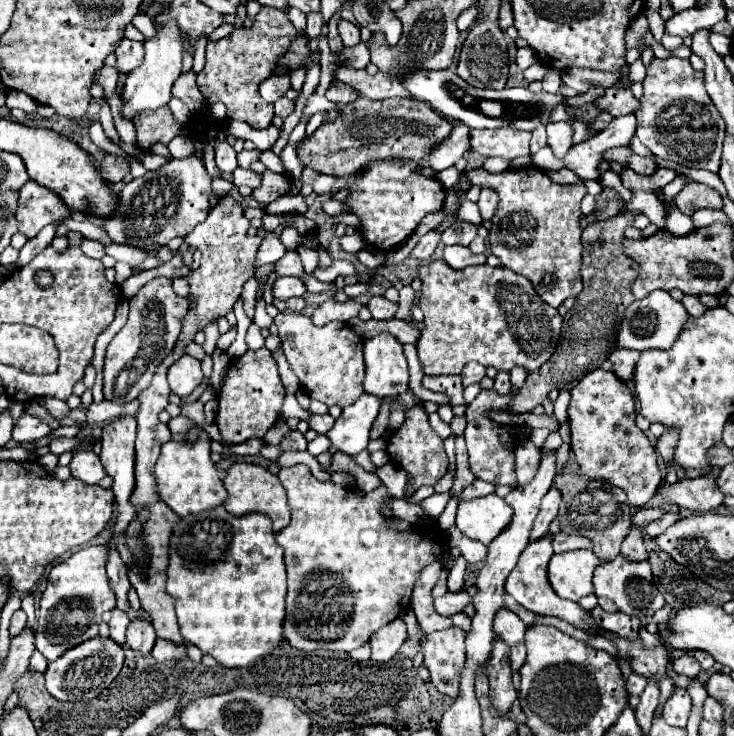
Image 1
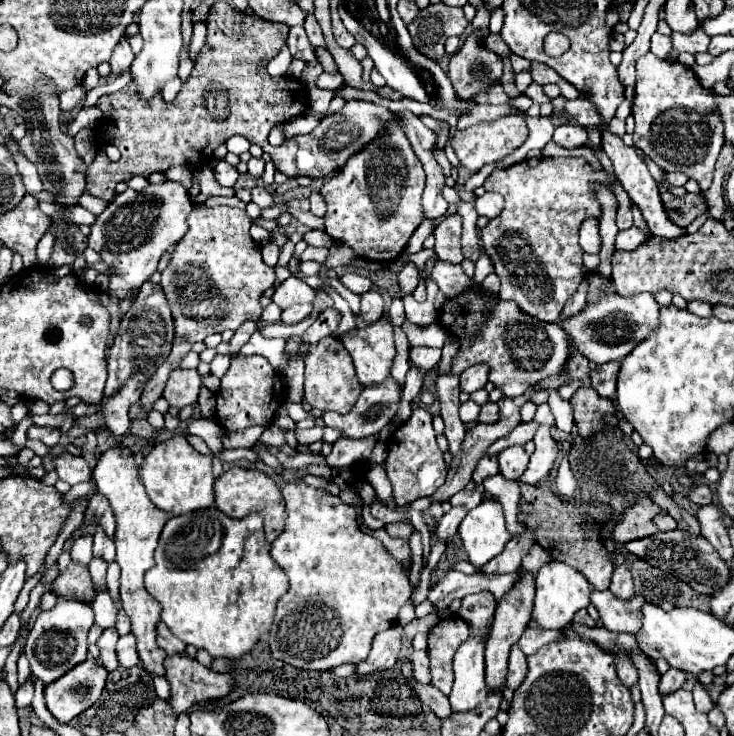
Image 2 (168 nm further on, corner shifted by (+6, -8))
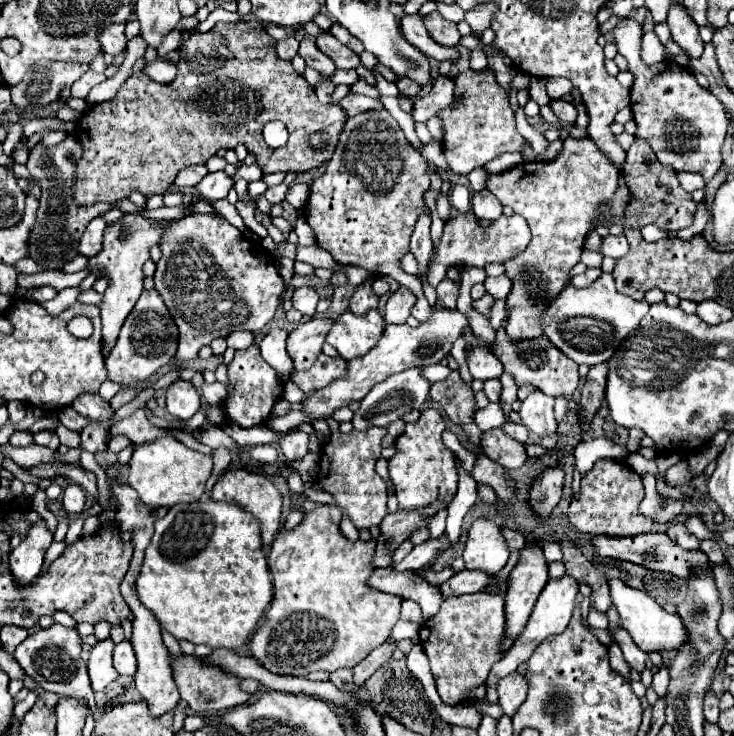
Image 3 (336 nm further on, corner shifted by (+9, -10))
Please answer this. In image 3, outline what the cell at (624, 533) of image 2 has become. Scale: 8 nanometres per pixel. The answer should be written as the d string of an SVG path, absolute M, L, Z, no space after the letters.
M599 460L593 466L593 470L581 478L581 498L571 502L569 520L581 532L585 532L589 536L599 536L599 534L607 534L607 536L637 536L637 534L645 534L645 532L651 532L653 520L647 520L639 512L639 502L643 498L645 498L645 490L643 490L641 476L637 472L633 472L633 468L625 460Z

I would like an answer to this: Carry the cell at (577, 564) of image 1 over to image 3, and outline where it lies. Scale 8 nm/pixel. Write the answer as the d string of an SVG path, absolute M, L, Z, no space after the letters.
M563 576L563 578L559 578L559 580L553 580L553 578L551 578L551 580L547 582L547 586L543 588L543 592L539 594L539 600L537 600L537 604L535 604L535 608L533 608L533 614L531 614L525 630L515 638L513 646L505 652L503 660L499 660L499 662L491 668L491 674L489 674L489 678L487 678L487 700L489 700L489 702L497 702L495 686L497 686L497 682L499 682L503 676L515 672L519 664L527 662L527 660L531 658L531 654L535 652L535 648L537 648L547 636L565 632L565 628L567 628L567 624L569 624L569 620L571 620L573 608L575 608L575 596L577 596L577 592L579 592L579 590L577 590L577 582L575 582L575 578L571 578L571 576Z

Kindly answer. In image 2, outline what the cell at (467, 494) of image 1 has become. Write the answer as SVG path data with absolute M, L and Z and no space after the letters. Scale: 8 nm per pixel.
M454 506L450 512L446 512L440 522L438 522L438 530L436 530L436 536L442 540L442 542L448 542L456 530L458 530L458 524L464 520L464 516L468 514L468 510L464 506Z

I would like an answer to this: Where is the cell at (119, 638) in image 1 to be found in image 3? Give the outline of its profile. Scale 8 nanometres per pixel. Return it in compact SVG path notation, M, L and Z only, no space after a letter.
M103 640L97 642L91 650L91 656L87 660L87 668L89 668L89 678L91 678L91 688L95 692L103 690L107 684L111 684L113 680L117 680L117 672L113 668L113 640Z

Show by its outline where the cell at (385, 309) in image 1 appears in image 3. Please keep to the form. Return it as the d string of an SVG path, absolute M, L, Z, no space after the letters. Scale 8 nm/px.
M367 278L361 286L357 286L355 294L353 294L351 300L349 300L349 308L351 308L351 312L355 312L355 314L365 314L367 310L377 308L379 296L373 292L371 284L373 284L373 278Z

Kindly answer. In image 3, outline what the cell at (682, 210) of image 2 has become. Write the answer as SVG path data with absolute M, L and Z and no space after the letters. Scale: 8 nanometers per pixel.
M635 138L627 150L627 158L619 176L619 188L607 206L611 208L611 220L607 220L607 226L621 224L627 228L643 228L647 224L655 224L665 232L677 232L691 226L693 214L697 210L697 202L693 202L691 194L681 188L677 172L659 164L655 152L651 152L651 146L639 138Z

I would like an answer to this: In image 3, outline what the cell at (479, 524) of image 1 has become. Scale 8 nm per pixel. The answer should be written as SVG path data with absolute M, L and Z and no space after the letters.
M477 520L471 526L463 552L467 570L483 570L495 576L505 568L509 554L507 542L493 520Z

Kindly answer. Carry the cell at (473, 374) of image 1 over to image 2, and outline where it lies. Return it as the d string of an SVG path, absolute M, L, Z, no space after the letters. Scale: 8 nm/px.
M476 364L466 368L460 374L460 392L476 392L480 388L484 388L484 384L488 382L488 366L486 364Z

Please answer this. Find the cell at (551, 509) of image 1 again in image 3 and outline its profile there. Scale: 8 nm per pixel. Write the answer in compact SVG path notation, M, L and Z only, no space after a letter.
M463 570L459 574L455 574L451 580L447 580L445 584L439 586L439 592L443 592L443 598L449 596L461 596L461 594L473 594L485 588L489 576L485 572L469 572Z

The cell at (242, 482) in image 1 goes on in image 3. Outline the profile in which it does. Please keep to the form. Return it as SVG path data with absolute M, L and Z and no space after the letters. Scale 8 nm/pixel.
M229 468L213 486L211 490L211 500L221 500L221 502L231 502L237 504L239 508L251 512L255 518L259 518L261 522L261 532L263 532L263 544L269 546L275 538L275 534L281 528L281 494L279 490L273 486L271 480L267 480L261 474L255 472L247 472L247 470L237 470L237 468Z

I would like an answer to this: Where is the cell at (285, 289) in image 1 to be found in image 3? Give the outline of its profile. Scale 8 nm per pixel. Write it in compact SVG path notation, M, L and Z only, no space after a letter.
M301 286L301 288L295 290L295 294L293 294L291 300L293 300L293 308L295 310L299 310L307 318L313 318L315 308L317 308L317 302L319 302L319 294L315 292L315 288Z

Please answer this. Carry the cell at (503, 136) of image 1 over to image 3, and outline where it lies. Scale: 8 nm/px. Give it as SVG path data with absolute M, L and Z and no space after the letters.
M467 68L461 72L455 78L453 102L449 108L439 112L437 118L441 118L445 128L443 154L455 174L469 174L503 152L519 152L525 144L525 138L515 128L515 116L509 106L509 90L497 84L491 68L483 68L479 72Z

